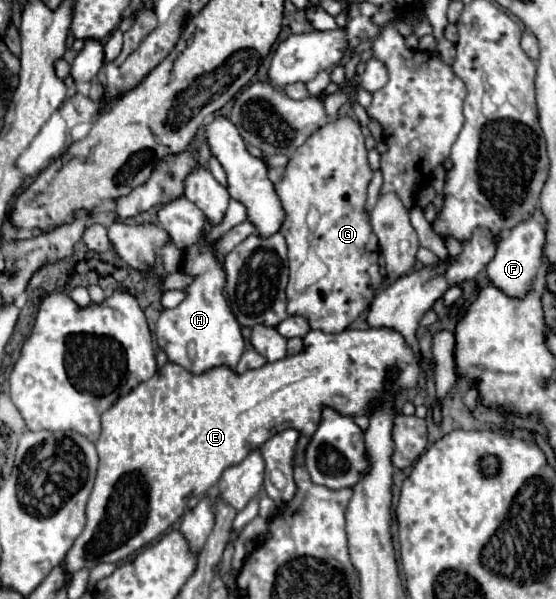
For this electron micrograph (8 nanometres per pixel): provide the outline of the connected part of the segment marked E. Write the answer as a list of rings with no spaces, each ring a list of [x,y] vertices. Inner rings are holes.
[[[312,329],[310,335],[304,337],[304,349],[300,353],[286,355],[282,361],[266,363],[260,369],[248,369],[246,373],[236,373],[228,365],[220,365],[198,375],[168,361],[154,377],[138,383],[102,415],[102,435],[96,441],[100,465],[86,507],[88,521],[66,555],[66,573],[72,575],[82,567],[92,569],[102,561],[118,563],[162,535],[182,517],[192,495],[204,495],[216,485],[226,467],[240,463],[274,433],[298,429],[301,444],[296,448],[297,457],[316,431],[322,405],[342,415],[368,415],[376,403],[374,399],[378,399],[380,391],[386,387],[386,373],[392,367],[398,367],[398,375],[392,381],[394,391],[418,383],[420,359],[406,347],[402,335],[392,329],[344,329],[336,335]]]

